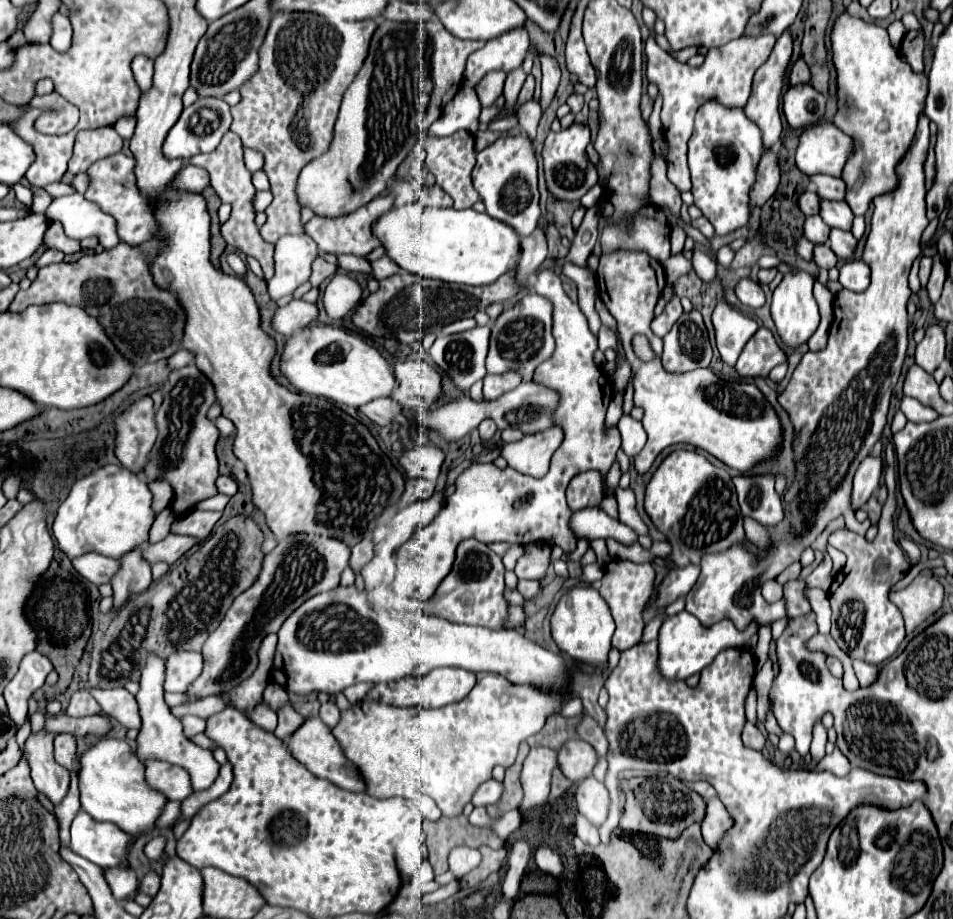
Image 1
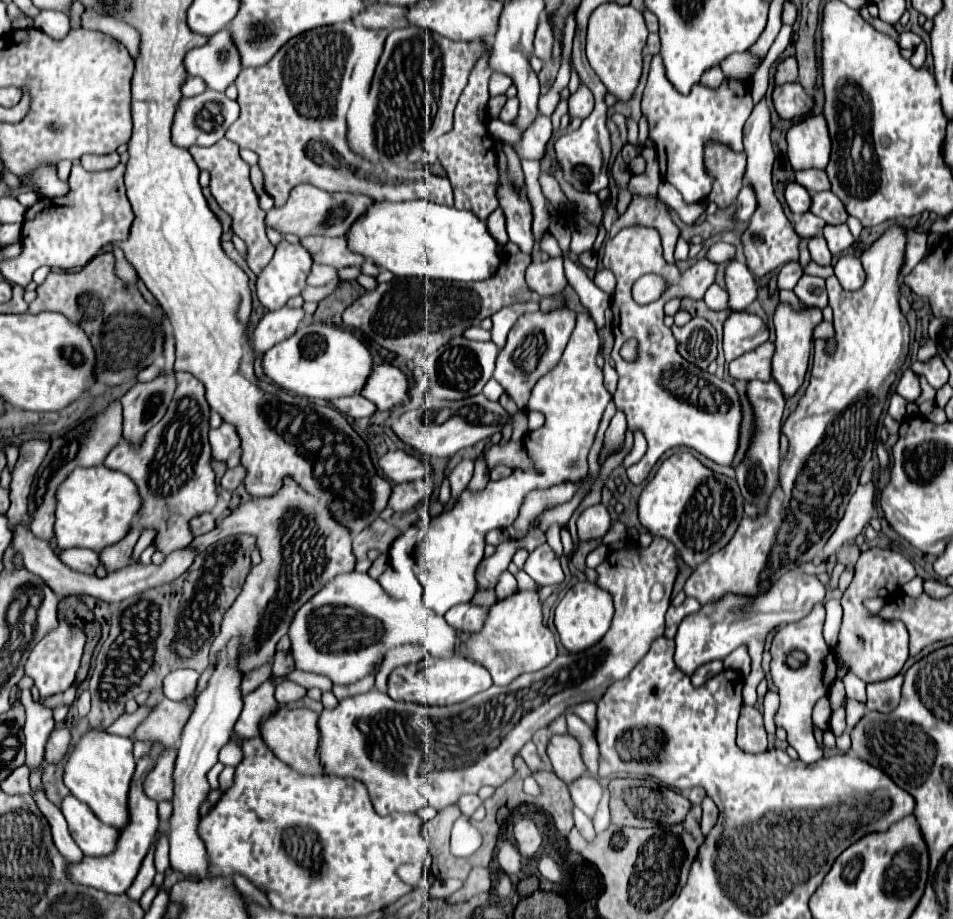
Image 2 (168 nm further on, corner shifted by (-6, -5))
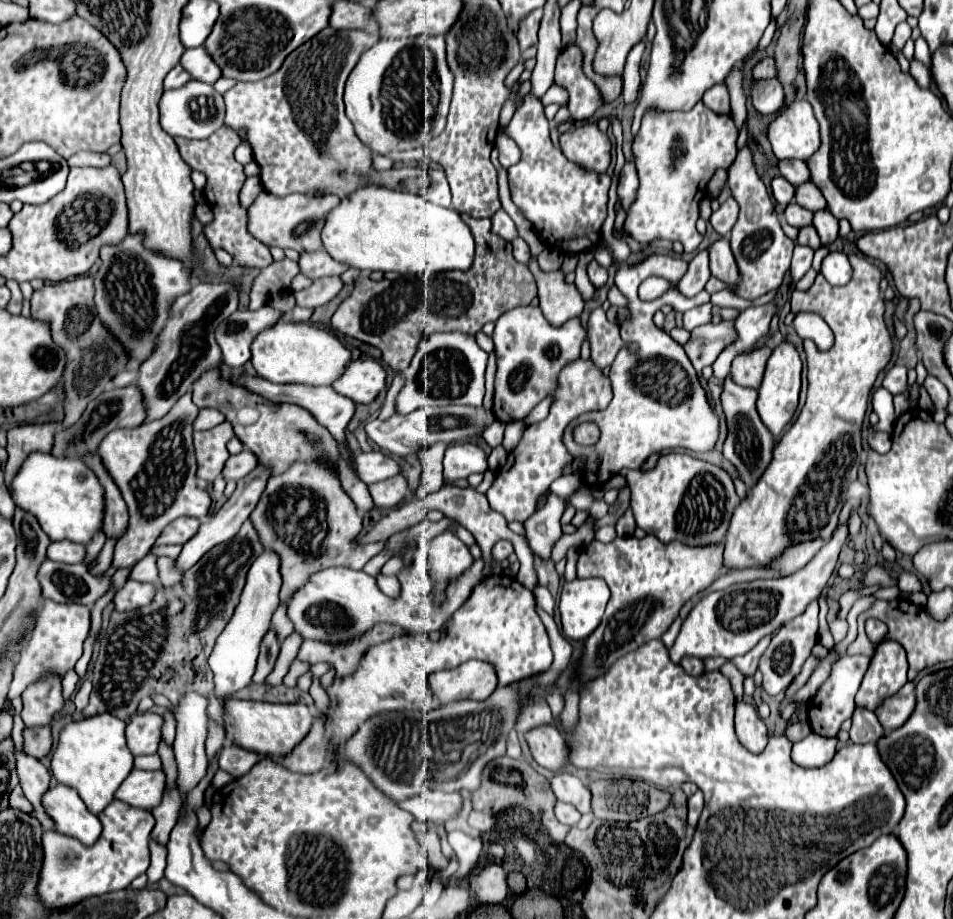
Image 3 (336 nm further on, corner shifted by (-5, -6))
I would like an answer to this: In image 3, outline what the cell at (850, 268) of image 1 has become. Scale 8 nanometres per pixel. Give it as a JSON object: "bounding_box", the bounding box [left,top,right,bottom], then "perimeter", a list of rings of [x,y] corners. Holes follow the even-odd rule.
{"bounding_box":[821,251,851,285],"perimeter":[[[831,251],[821,265],[823,277],[829,281],[829,285],[845,285],[851,281],[851,263],[849,257],[841,251]]]}

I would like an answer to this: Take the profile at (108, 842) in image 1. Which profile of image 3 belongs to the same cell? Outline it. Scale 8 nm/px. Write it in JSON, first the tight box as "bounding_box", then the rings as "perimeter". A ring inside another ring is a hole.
{"bounding_box":[43,785,101,845],"perimeter":[[[57,785],[43,795],[43,807],[53,817],[57,831],[79,839],[83,845],[93,845],[101,835],[101,821],[91,815],[83,799],[71,787]]]}

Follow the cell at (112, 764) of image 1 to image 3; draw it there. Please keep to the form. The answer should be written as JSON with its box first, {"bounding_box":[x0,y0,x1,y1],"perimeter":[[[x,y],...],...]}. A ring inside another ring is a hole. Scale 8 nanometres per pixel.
{"bounding_box":[51,715,133,815],"perimeter":[[[95,715],[93,719],[69,723],[51,753],[53,777],[75,789],[93,815],[99,815],[115,799],[115,791],[131,771],[133,755],[125,739],[125,721],[113,715]]]}

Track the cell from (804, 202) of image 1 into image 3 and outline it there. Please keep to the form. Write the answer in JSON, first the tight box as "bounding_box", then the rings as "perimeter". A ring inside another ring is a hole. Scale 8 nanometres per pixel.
{"bounding_box":[771,177,795,207],"perimeter":[[[775,177],[773,183],[771,183],[771,191],[773,191],[773,197],[777,199],[779,205],[787,207],[789,203],[795,201],[795,187],[787,183],[787,179],[783,177]]]}

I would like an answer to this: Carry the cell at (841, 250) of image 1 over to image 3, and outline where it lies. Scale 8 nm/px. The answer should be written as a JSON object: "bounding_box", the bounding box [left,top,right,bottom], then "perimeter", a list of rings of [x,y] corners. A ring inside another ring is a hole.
{"bounding_box":[813,211,839,245],"perimeter":[[[817,211],[813,217],[813,225],[823,245],[831,245],[839,239],[839,221],[829,211]]]}

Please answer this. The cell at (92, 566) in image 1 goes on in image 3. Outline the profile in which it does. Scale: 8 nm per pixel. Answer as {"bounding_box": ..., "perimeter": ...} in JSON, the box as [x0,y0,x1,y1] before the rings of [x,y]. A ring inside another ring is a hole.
{"bounding_box":[47,541,85,563],"perimeter":[[[55,541],[47,549],[47,557],[61,563],[83,563],[85,561],[85,545],[73,541]]]}

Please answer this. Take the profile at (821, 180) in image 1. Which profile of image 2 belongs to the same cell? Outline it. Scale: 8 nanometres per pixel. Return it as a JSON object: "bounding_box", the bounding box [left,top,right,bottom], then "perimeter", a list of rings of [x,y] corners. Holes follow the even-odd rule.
{"bounding_box":[794,170,830,194],"perimeter":[[[796,170],[794,176],[796,176],[796,182],[802,184],[810,194],[830,190],[830,182],[824,170]]]}

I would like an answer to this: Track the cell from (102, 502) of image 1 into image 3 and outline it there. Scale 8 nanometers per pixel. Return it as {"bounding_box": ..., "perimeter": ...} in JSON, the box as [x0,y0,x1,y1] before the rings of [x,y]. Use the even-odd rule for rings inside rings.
{"bounding_box":[11,453,105,543],"perimeter":[[[33,453],[29,459],[25,459],[23,467],[19,469],[17,477],[13,479],[11,495],[15,505],[33,511],[37,515],[43,531],[49,535],[51,541],[73,541],[73,543],[89,543],[101,529],[103,529],[103,517],[105,517],[105,489],[99,481],[95,471],[87,467],[81,459],[53,459],[49,453]]]}

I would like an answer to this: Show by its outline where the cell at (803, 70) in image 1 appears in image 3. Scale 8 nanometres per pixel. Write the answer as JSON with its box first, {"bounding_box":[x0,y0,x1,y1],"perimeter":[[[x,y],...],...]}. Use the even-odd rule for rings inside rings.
{"bounding_box":[753,57,777,79],"perimeter":[[[767,57],[767,59],[763,59],[761,63],[757,63],[755,69],[753,69],[753,77],[755,77],[755,79],[771,79],[771,77],[777,77],[775,59],[773,59],[773,57]]]}

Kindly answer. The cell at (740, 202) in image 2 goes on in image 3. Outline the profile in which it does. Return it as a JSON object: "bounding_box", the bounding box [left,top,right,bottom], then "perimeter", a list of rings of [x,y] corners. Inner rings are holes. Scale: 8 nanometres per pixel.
{"bounding_box":[711,197,739,235],"perimeter":[[[729,197],[717,211],[711,215],[711,225],[719,235],[729,235],[733,225],[737,223],[739,217],[739,205],[733,197]]]}

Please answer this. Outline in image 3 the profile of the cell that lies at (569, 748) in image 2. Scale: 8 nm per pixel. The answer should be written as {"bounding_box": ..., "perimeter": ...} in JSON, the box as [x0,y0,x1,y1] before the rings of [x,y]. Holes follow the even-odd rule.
{"bounding_box":[527,725,569,771],"perimeter":[[[543,725],[527,733],[533,759],[551,771],[561,771],[569,763],[569,747],[555,725]]]}

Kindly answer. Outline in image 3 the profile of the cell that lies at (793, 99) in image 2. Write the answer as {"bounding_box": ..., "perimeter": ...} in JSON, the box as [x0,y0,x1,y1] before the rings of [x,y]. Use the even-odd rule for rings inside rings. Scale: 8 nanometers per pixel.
{"bounding_box":[751,79,785,115],"perimeter":[[[777,79],[755,81],[751,89],[751,101],[761,115],[775,115],[785,105],[785,89]]]}

